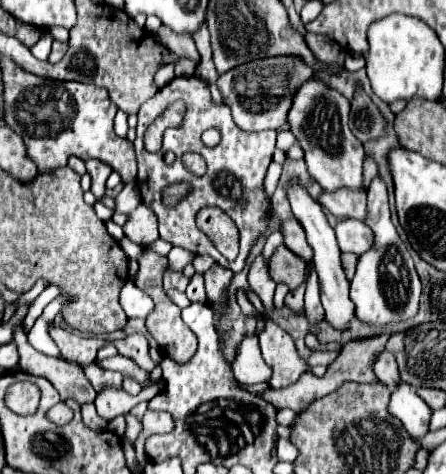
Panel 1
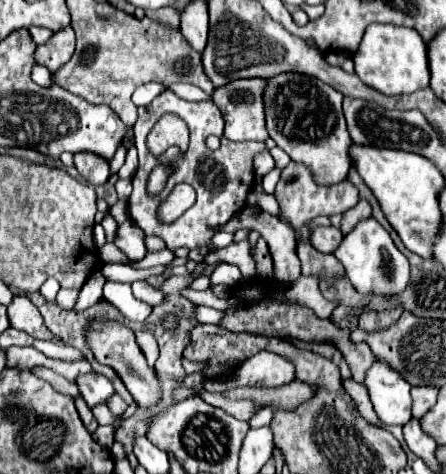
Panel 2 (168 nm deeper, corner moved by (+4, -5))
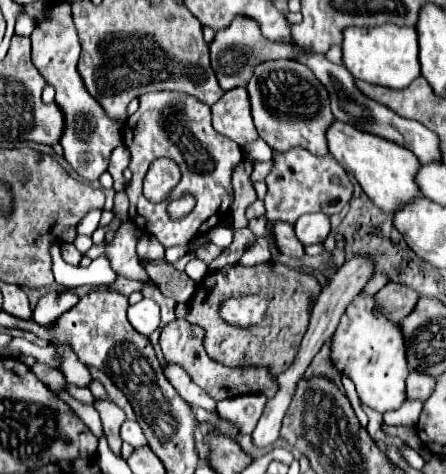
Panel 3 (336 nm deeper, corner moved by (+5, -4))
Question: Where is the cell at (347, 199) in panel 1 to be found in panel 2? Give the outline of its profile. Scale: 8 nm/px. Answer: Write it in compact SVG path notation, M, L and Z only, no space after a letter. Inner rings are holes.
M290 162L282 170L282 178L276 186L274 196L276 196L276 200L282 208L282 218L292 228L302 226L306 220L312 220L316 216L344 214L358 204L358 190L350 180L344 180L342 184L332 184L332 186L318 186L318 184L314 184L314 180L310 176L310 170L304 164L294 164L294 162Z

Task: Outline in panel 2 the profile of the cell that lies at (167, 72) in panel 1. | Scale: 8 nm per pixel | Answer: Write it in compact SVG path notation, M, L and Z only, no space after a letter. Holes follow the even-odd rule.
M148 82L148 84L142 84L134 94L132 94L132 100L136 106L144 106L144 104L150 104L162 90L166 90L164 84L160 82Z

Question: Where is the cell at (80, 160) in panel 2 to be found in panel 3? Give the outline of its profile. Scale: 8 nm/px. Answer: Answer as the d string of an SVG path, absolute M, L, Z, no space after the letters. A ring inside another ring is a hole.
M70 2L51 3L45 13L45 19L37 23L31 33L33 43L33 63L49 85L55 89L55 103L65 117L65 127L61 135L61 147L67 163L85 179L97 181L103 171L107 171L111 151L123 143L121 129L123 123L107 117L105 109L89 95L85 83L77 71L77 61L81 53L77 29L71 17Z

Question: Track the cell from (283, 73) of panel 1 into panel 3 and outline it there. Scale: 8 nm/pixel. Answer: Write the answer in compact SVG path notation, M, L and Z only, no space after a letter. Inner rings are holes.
M243 87L227 91L219 99L219 103L211 107L211 111L213 111L213 127L223 135L227 135L229 139L237 141L241 147L259 137L253 125L249 97Z

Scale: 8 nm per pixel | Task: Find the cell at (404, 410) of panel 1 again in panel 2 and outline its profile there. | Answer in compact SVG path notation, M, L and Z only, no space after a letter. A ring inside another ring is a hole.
M376 360L364 384L368 386L370 400L382 424L404 426L412 420L412 386L402 376L398 376L398 372L394 372L388 364Z

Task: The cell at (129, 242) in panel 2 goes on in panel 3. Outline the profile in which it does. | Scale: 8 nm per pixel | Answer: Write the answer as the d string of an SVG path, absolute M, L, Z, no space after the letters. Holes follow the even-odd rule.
M143 261L143 267L149 279L157 285L157 289L165 297L171 297L177 303L183 303L183 301L189 301L189 295L193 295L195 281L189 279L185 273L179 273L173 265L147 265Z

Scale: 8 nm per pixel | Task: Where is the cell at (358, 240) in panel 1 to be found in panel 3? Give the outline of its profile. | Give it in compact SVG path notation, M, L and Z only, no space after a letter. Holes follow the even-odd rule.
M307 213L297 219L293 229L303 245L313 245L313 243L323 243L331 227L329 227L329 217L325 213Z

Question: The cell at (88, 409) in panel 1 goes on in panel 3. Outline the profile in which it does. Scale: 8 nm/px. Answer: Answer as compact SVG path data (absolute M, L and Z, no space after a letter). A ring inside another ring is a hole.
M35 363L35 365L31 367L31 371L33 371L45 385L49 385L51 389L63 389L63 385L65 385L65 377L59 369L51 369L51 367L47 367L47 365Z

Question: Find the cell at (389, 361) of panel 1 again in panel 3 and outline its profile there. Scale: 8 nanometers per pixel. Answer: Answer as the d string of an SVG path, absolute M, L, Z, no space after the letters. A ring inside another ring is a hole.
M267 261L253 267L233 263L219 271L209 271L205 279L197 283L195 293L187 303L185 319L193 325L203 327L205 331L203 347L211 359L231 369L265 367L271 375L277 377L281 371L285 371L285 367L289 367L289 363L297 355L297 347L309 323L309 299L311 295L317 295L317 291L321 291L321 285L317 283L315 275L299 273L295 269L289 269L283 263ZM241 293L267 295L269 315L261 327L249 327L245 331L237 331L235 327L221 323L221 317L217 315L217 305L221 303L221 299L227 299L229 295L241 295Z

